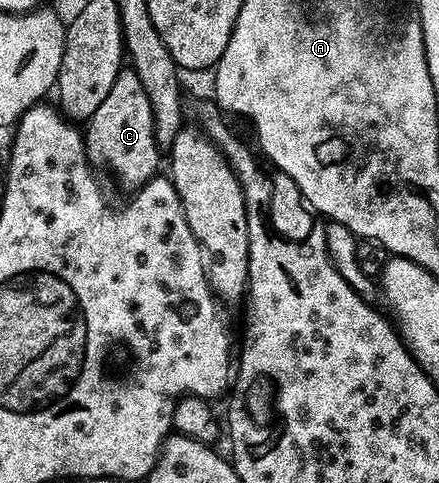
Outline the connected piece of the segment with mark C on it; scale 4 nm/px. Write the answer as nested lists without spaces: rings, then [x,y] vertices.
[[[124,69],[119,72],[117,81],[113,81],[113,89],[109,89],[105,101],[101,101],[101,106],[97,108],[97,113],[86,120],[85,138],[87,140],[87,160],[96,169],[108,171],[111,175],[116,175],[125,186],[130,189],[138,189],[146,185],[151,179],[156,178],[159,167],[159,156],[161,150],[155,140],[154,110],[151,108],[149,97],[146,96],[145,89],[142,88],[138,74],[133,69]]]

